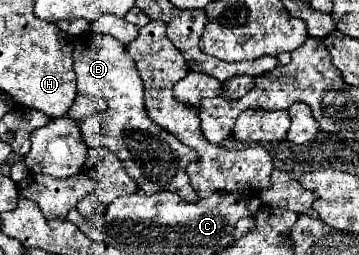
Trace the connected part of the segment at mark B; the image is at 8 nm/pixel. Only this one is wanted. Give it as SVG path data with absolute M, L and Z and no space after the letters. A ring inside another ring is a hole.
M81 34L73 50L73 70L77 74L77 94L89 94L109 102L105 112L77 122L85 146L103 146L117 154L127 172L137 180L139 190L145 194L169 190L185 200L197 200L197 194L189 182L187 166L199 156L189 146L181 144L173 134L163 134L161 126L147 116L143 104L143 82L125 44L107 34Z

